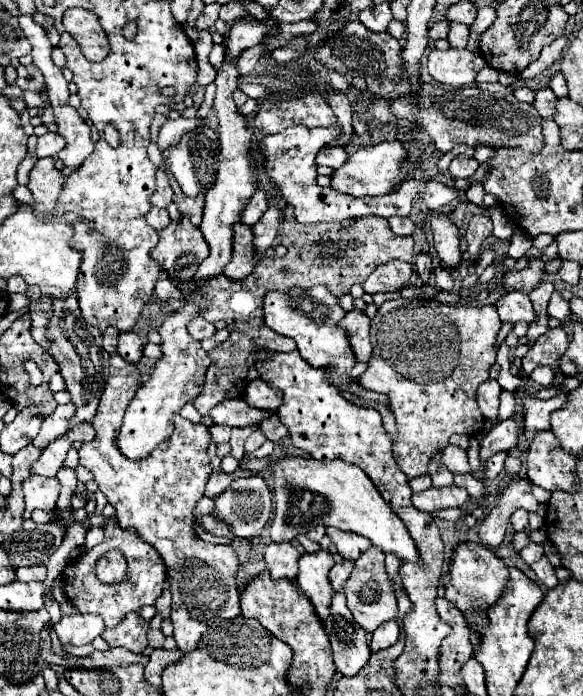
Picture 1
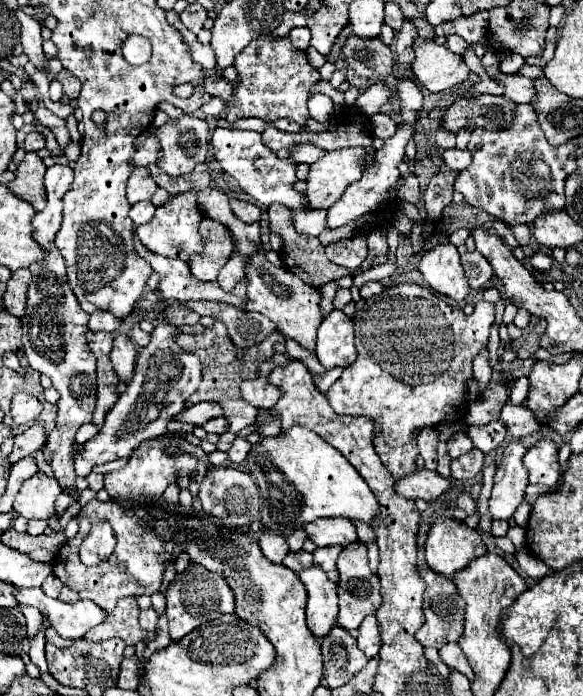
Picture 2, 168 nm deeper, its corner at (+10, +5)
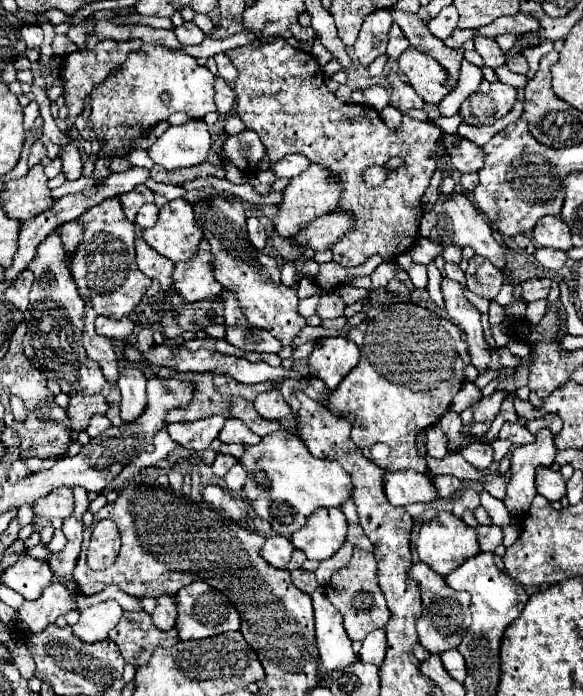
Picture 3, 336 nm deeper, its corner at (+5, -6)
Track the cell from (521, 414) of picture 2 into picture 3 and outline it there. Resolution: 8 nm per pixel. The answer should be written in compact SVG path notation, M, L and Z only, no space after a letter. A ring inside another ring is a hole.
M503 423L499 435L499 439L509 439L513 445L527 445L531 443L535 437L521 425L521 423Z

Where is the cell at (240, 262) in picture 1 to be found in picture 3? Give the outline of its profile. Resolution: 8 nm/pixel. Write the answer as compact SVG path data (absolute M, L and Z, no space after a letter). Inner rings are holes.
M207 239L199 243L199 249L193 259L177 263L173 271L173 287L179 291L189 303L217 297L223 289L213 275L213 253Z

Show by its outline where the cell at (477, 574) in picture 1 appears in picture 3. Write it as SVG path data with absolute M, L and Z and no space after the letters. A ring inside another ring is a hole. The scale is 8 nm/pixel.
M441 513L433 521L423 523L421 533L419 533L419 541L417 541L417 551L419 551L421 561L427 563L433 571L437 571L443 577L449 575L453 569L457 569L463 561L467 561L471 557L477 557L481 553L475 529L467 527L453 513Z

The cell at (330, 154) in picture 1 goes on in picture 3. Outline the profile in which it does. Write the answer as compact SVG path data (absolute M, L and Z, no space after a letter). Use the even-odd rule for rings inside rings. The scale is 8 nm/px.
M287 155L281 161L273 163L271 169L275 171L277 177L289 177L289 179L293 179L293 177L301 175L303 171L307 171L309 165L311 165L311 161L307 157L303 157L303 155Z

